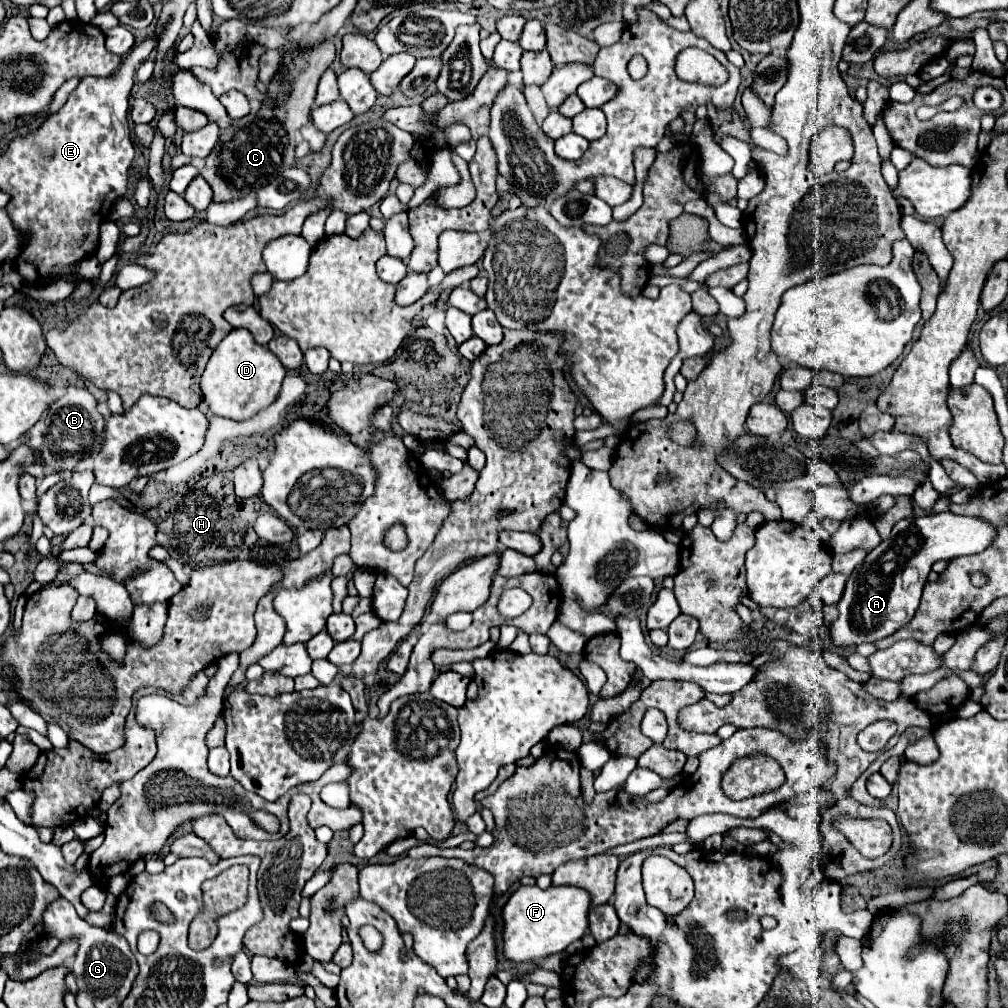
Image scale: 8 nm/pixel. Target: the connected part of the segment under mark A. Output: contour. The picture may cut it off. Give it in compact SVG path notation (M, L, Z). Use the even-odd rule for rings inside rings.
M942 512L924 518L904 518L894 524L888 540L868 552L866 560L850 574L842 600L836 604L838 618L830 622L830 640L838 648L878 642L906 626L922 596L930 566L938 560L978 554L990 546L996 530L980 518Z

